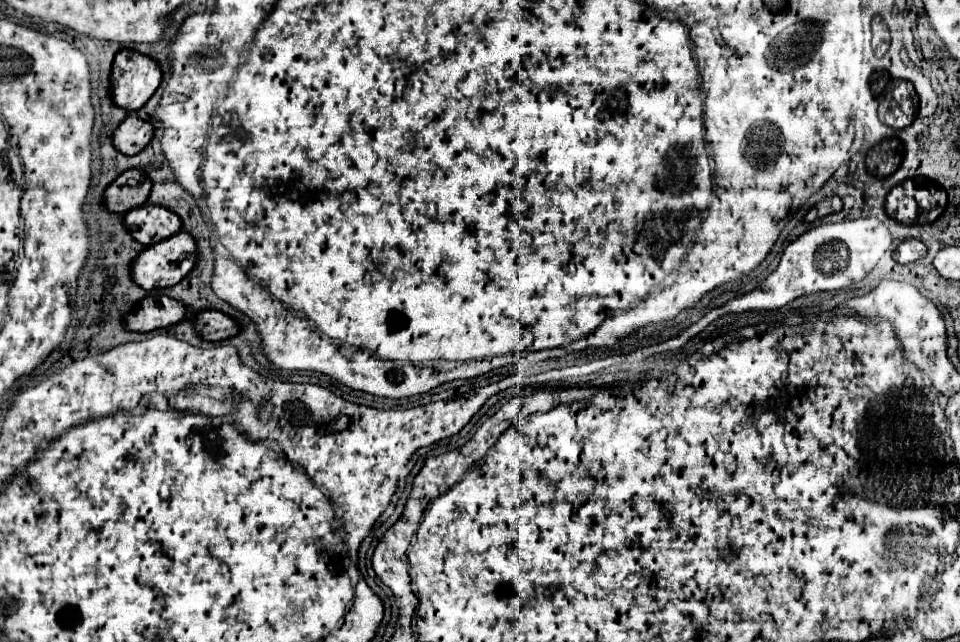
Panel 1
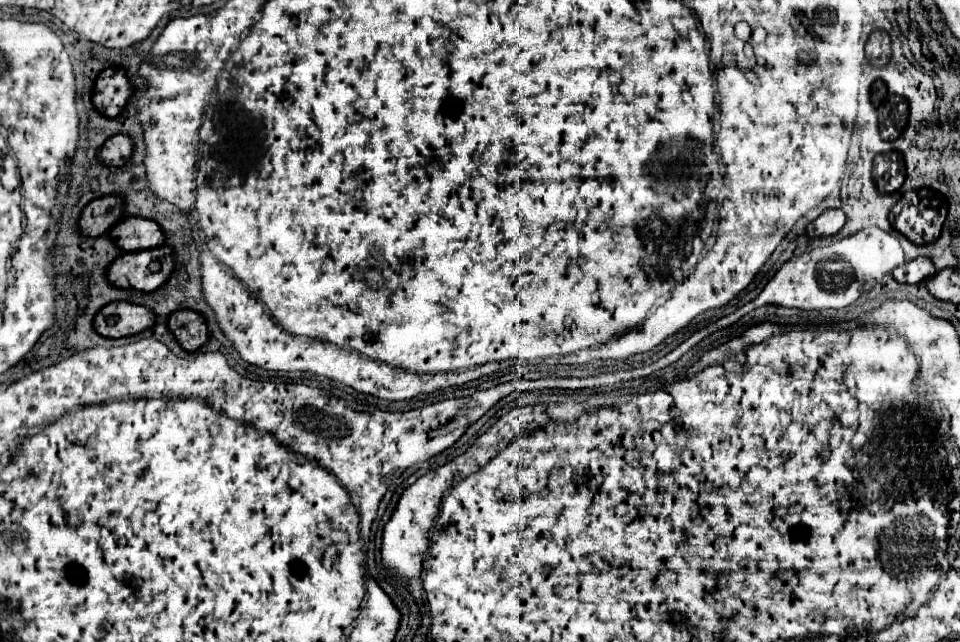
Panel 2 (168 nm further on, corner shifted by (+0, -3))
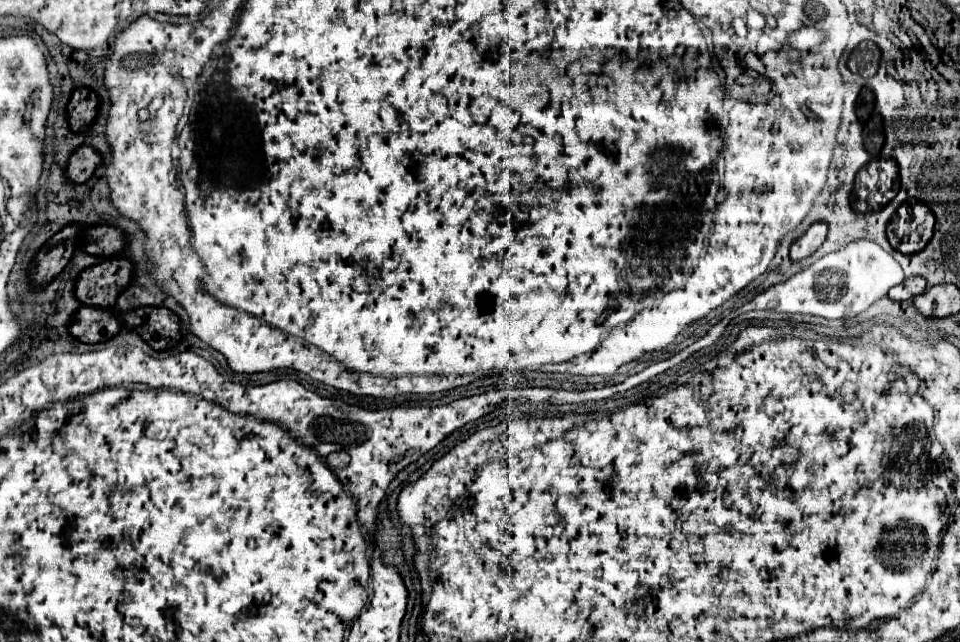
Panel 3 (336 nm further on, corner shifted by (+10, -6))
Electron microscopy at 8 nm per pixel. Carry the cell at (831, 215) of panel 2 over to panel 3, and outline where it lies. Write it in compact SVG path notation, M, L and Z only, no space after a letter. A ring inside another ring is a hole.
M818 221L814 225L810 225L804 235L800 235L792 247L790 247L790 257L796 261L796 259L802 259L802 257L808 257L810 253L814 253L826 239L828 235L828 223L826 221Z

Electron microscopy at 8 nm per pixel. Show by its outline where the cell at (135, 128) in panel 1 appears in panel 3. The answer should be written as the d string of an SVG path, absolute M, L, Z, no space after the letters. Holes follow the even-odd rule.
M78 147L78 151L74 151L74 155L70 157L68 163L68 177L74 183L84 183L92 177L92 173L96 171L96 167L102 163L102 155L92 149L92 147Z

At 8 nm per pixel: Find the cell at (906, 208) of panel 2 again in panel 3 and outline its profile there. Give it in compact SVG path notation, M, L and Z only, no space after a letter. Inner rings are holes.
M904 201L890 223L886 225L886 235L890 245L900 253L918 253L932 239L934 231L934 213L932 209L918 201Z

